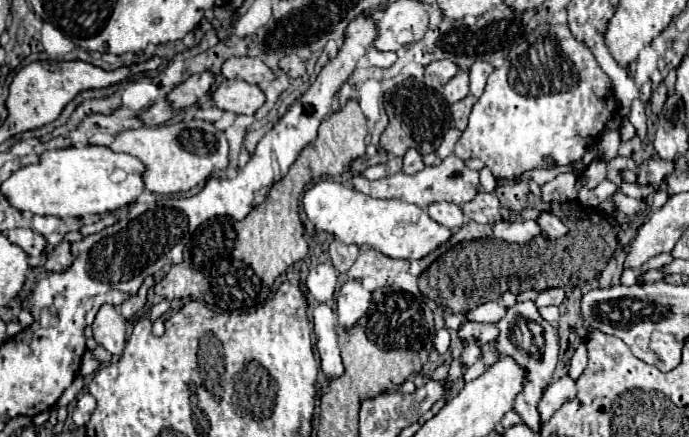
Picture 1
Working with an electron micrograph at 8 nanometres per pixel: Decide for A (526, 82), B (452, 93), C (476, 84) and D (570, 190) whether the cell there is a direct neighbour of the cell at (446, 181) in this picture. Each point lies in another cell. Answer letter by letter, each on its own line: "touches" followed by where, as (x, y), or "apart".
A: touches (458, 157)
B: apart
C: apart
D: apart

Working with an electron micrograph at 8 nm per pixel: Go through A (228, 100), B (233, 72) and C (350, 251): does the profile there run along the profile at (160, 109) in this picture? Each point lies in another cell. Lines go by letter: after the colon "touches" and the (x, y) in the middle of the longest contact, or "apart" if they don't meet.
A: apart
B: apart
C: apart

